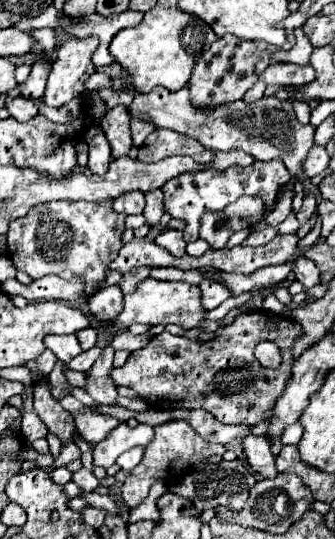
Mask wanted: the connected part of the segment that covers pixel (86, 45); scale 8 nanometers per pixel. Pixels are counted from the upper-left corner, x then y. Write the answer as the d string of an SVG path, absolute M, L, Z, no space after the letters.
M69 38L57 48L45 88L45 102L49 106L63 106L85 92L85 78L97 72L91 62L95 50L97 38Z

